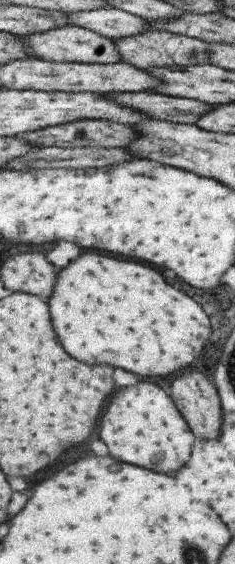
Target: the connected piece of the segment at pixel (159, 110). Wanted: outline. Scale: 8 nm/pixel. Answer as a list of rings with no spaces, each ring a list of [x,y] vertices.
[[[160,92],[111,93],[109,99],[136,109],[153,120],[178,124],[195,124],[204,113],[210,113],[215,104],[195,98],[181,98]]]

